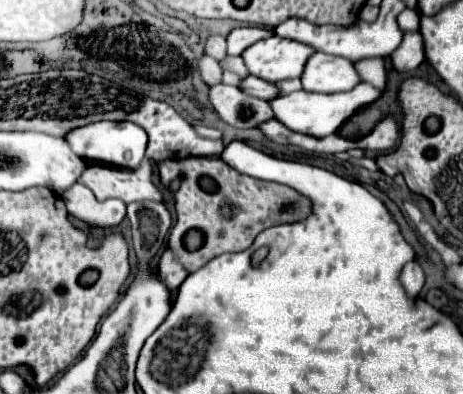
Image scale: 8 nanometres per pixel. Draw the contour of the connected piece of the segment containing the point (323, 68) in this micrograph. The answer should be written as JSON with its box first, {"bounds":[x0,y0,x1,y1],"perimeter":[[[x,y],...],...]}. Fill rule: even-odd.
{"bounds":[300,52,360,92],"perimeter":[[[314,52],[300,76],[302,88],[308,92],[346,92],[354,88],[360,78],[350,60],[340,56],[330,56],[324,52]]]}

